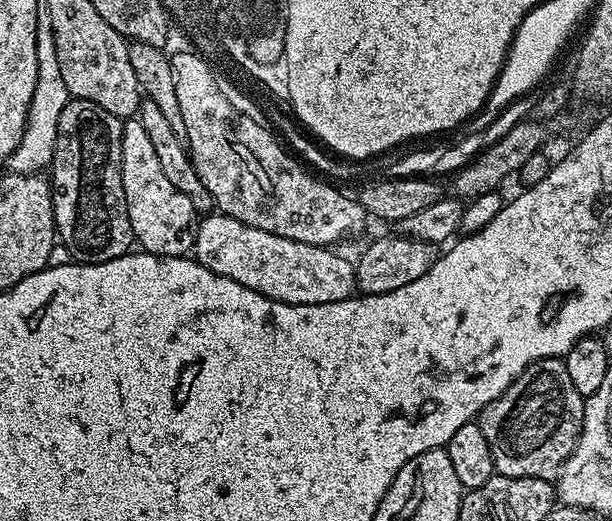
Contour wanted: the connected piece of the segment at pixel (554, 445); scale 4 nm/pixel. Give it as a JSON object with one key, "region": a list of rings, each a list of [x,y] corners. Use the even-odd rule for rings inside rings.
{"region":[[[563,358],[531,362],[486,408],[478,421],[494,456],[496,474],[507,478],[537,478],[555,483],[566,460],[574,452],[584,423],[585,395],[574,388]]]}

